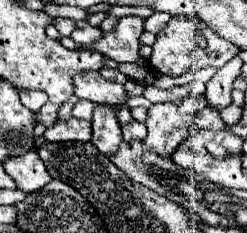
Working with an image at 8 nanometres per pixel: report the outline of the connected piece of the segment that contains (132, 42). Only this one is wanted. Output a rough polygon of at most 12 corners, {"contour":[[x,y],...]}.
{"contour":[[120,18],[112,32],[84,46],[116,62],[138,58],[144,18]]}

